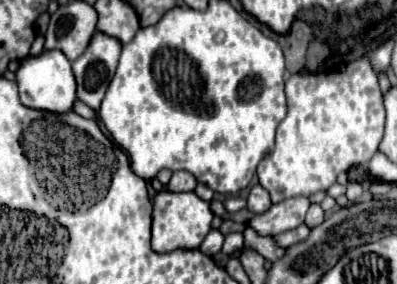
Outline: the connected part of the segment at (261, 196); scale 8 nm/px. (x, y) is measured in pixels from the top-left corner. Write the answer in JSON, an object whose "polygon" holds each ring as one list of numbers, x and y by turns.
{"polygon":[[254,185,250,195,248,195,248,209,256,215,268,211,268,207,272,207,272,201,270,201,270,193,262,187,262,185]]}

